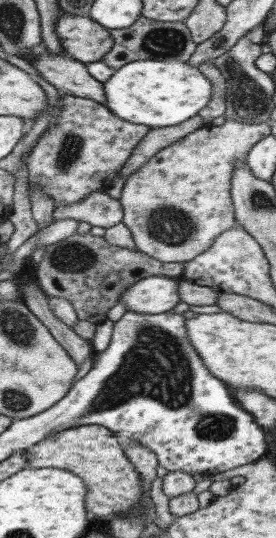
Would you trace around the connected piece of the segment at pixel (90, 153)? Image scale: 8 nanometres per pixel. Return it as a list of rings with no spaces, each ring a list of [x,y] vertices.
[[[63,94],[60,96],[62,107],[54,127],[46,129],[40,135],[24,159],[24,192],[30,195],[30,188],[40,186],[42,192],[54,202],[54,207],[74,203],[92,191],[100,191],[106,185],[108,177],[112,179],[119,173],[150,129],[114,116],[106,106],[92,99]]]

